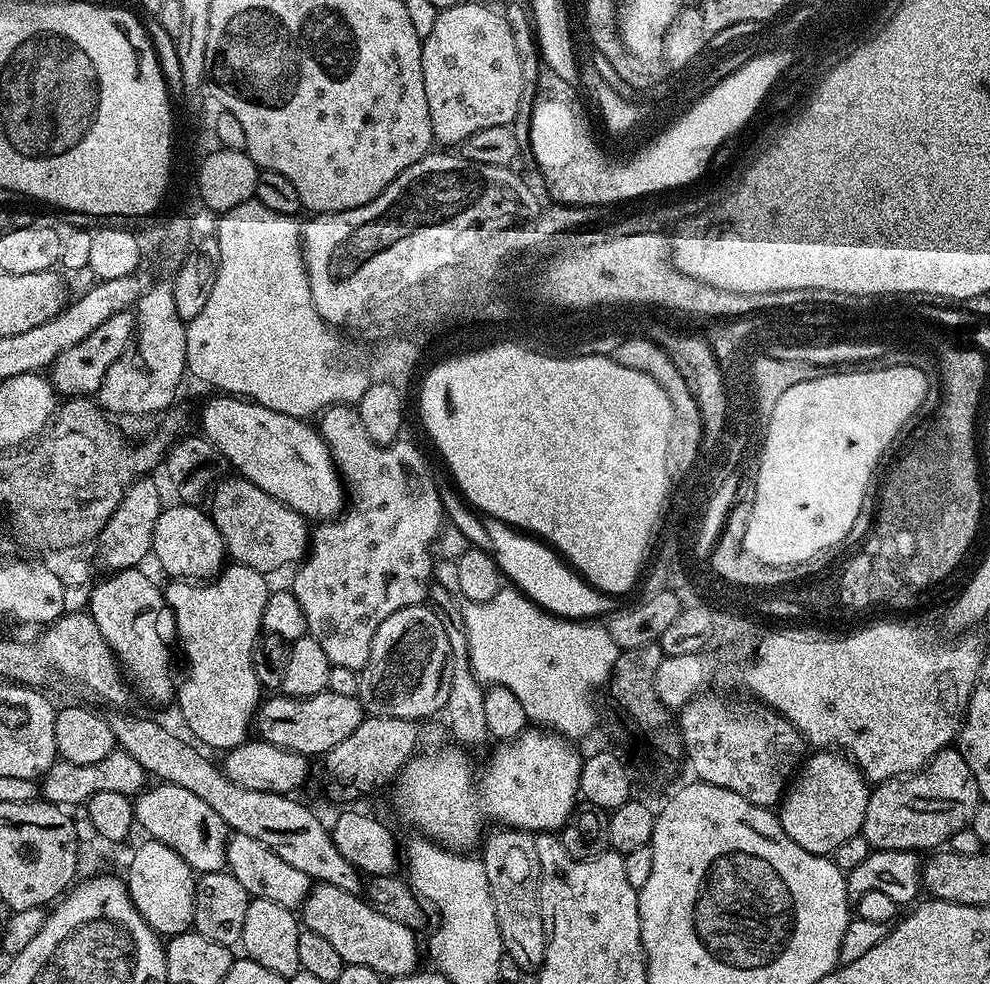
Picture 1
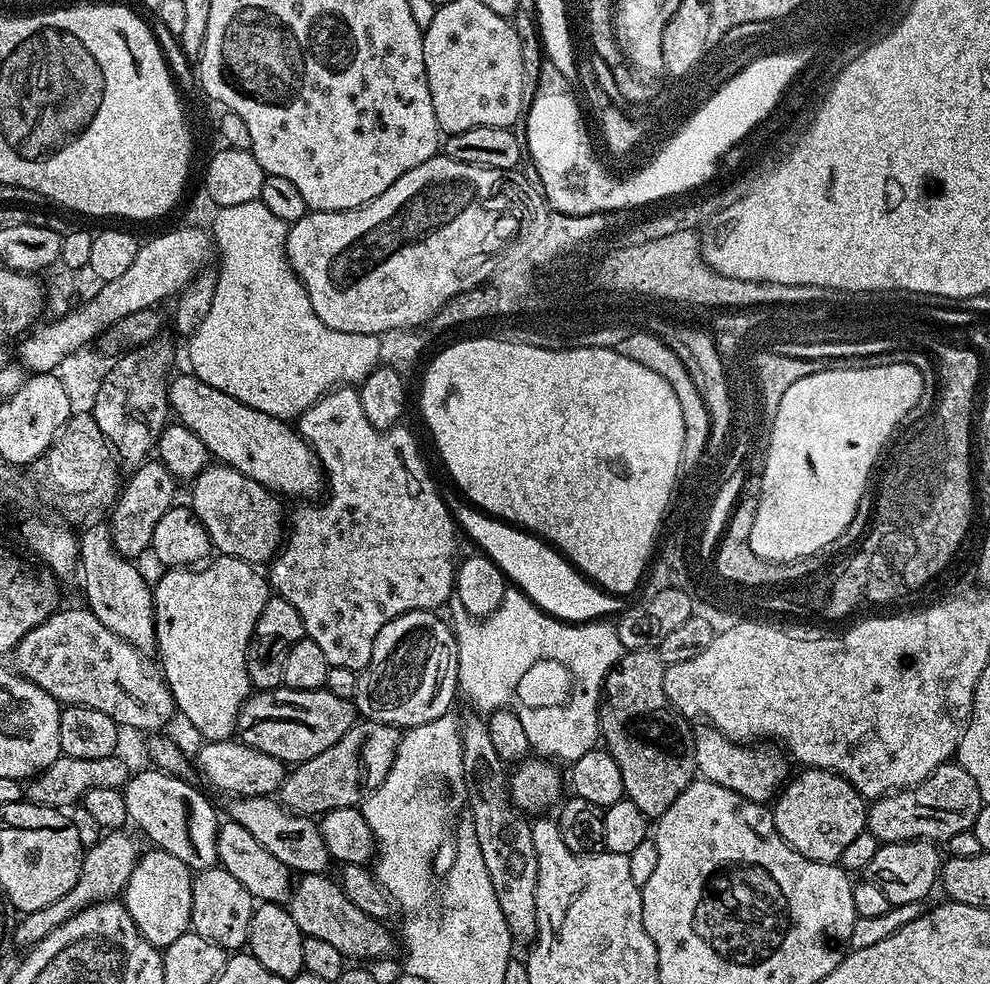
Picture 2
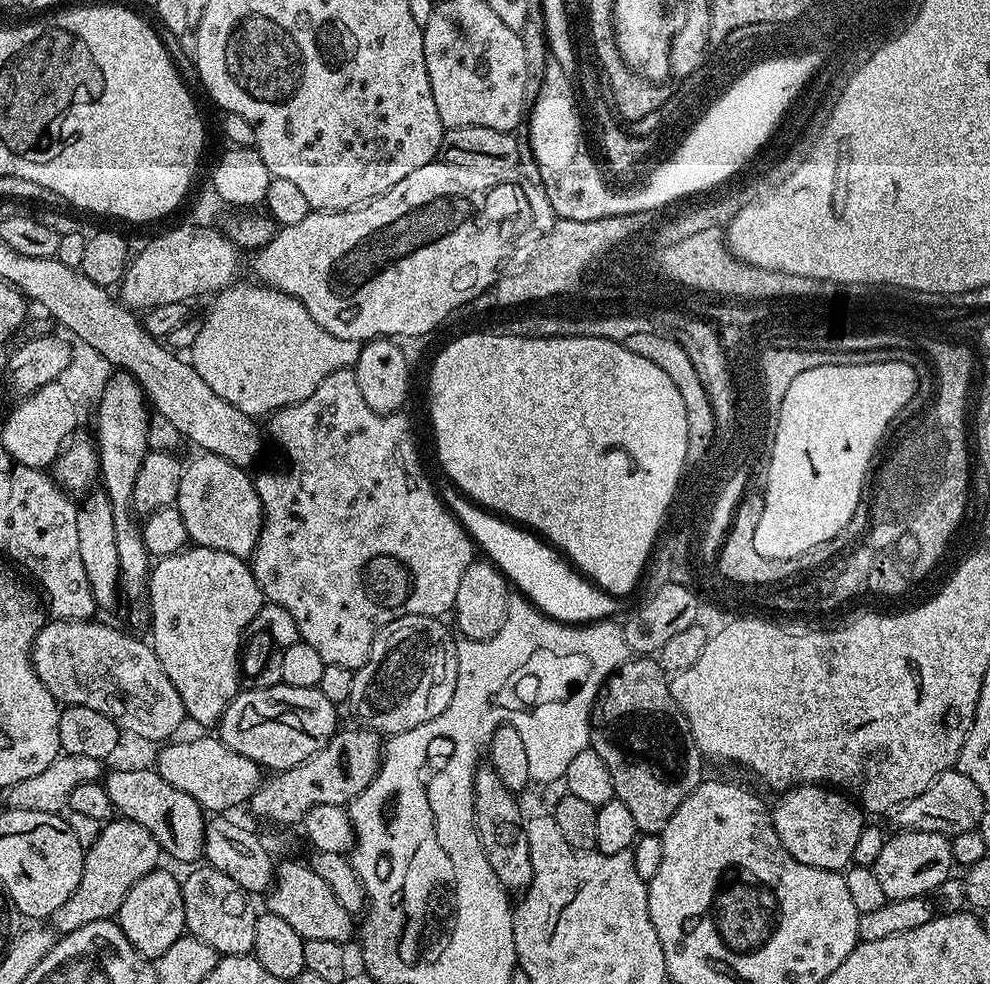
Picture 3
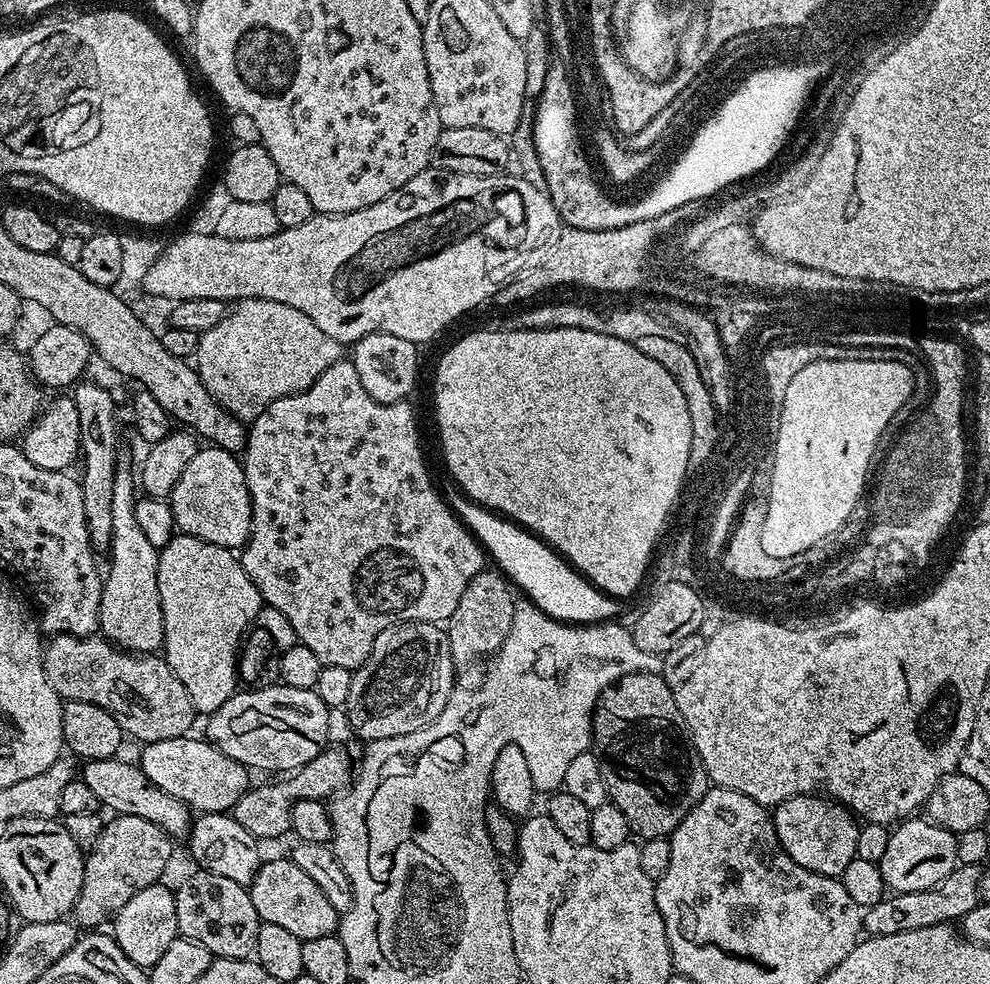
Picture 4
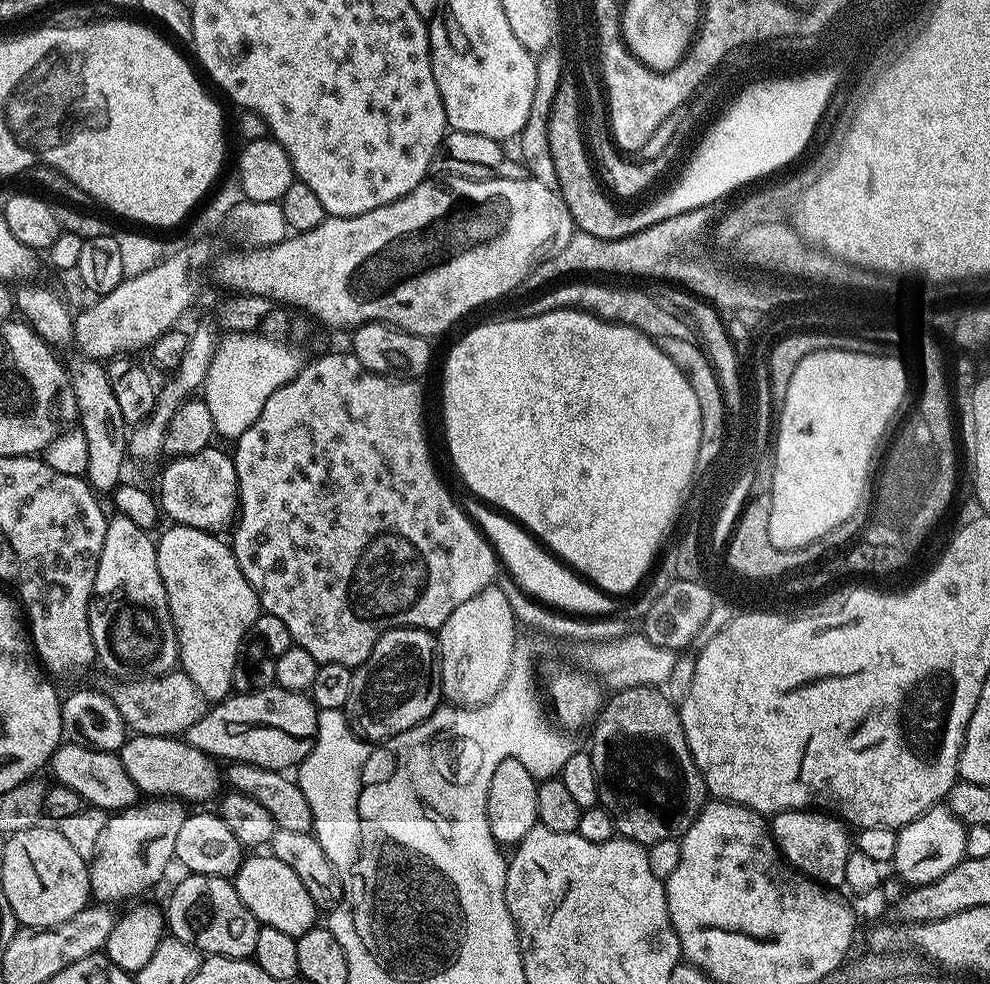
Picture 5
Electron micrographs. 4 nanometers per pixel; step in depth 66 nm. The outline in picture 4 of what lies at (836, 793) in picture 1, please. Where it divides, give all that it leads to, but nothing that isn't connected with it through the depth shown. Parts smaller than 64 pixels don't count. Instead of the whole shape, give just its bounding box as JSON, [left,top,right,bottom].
[772,794,860,877]

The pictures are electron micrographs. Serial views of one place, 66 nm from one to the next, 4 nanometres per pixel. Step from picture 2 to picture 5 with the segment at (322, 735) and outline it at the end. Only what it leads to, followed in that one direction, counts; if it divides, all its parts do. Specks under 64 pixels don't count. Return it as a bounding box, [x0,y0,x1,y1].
[186,688,320,770]

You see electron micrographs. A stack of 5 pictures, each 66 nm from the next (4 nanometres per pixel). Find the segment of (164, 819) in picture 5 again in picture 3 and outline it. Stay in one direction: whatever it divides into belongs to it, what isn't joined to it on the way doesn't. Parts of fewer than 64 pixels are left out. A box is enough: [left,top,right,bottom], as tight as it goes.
[50,818,162,934]

